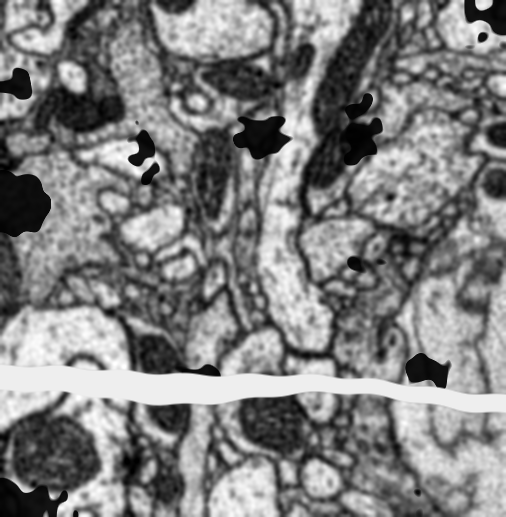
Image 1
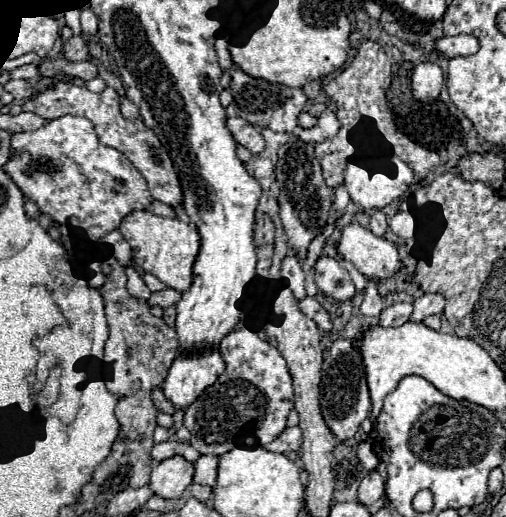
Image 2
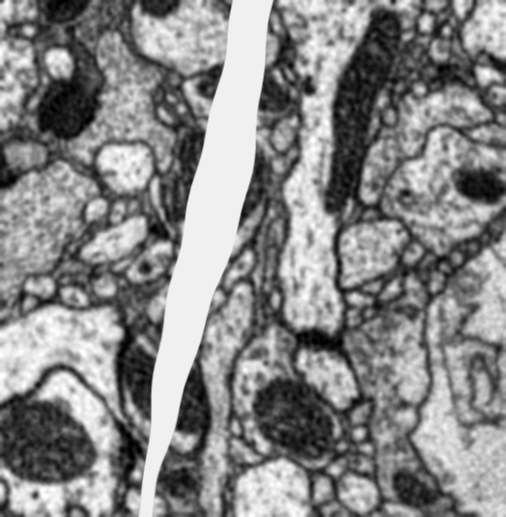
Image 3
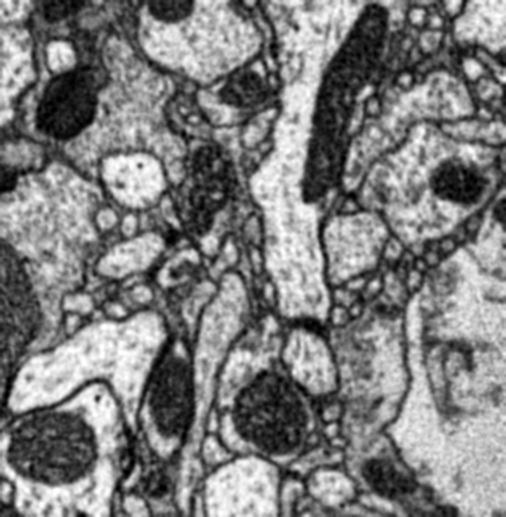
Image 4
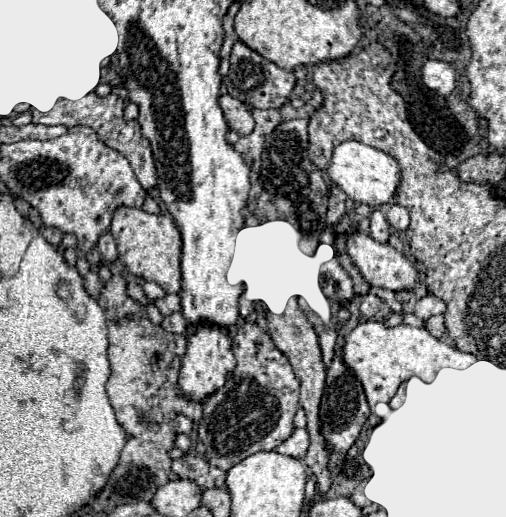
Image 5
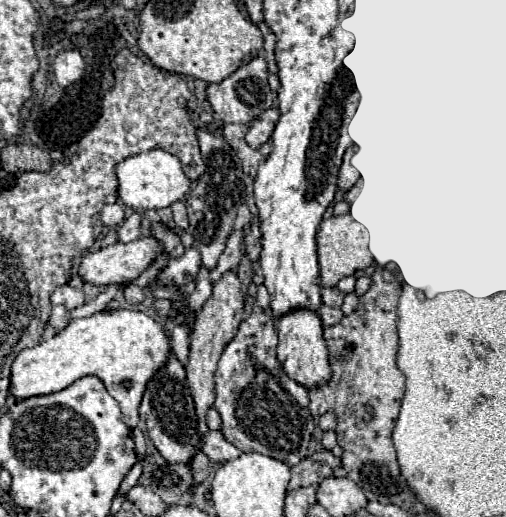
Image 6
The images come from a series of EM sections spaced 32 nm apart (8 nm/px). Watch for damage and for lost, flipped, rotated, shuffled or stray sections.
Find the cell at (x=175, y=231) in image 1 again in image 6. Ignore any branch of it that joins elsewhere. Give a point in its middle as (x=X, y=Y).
(x=119, y=263)

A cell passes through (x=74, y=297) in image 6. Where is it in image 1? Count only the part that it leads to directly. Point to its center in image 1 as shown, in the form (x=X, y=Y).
(x=77, y=283)

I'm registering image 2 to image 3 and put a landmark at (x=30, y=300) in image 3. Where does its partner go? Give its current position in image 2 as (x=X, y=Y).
(x=434, y=317)

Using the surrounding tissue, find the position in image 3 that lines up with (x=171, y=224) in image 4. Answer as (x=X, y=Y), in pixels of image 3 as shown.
(x=155, y=211)

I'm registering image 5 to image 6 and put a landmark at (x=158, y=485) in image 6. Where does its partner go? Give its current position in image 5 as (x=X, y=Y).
(x=354, y=477)

